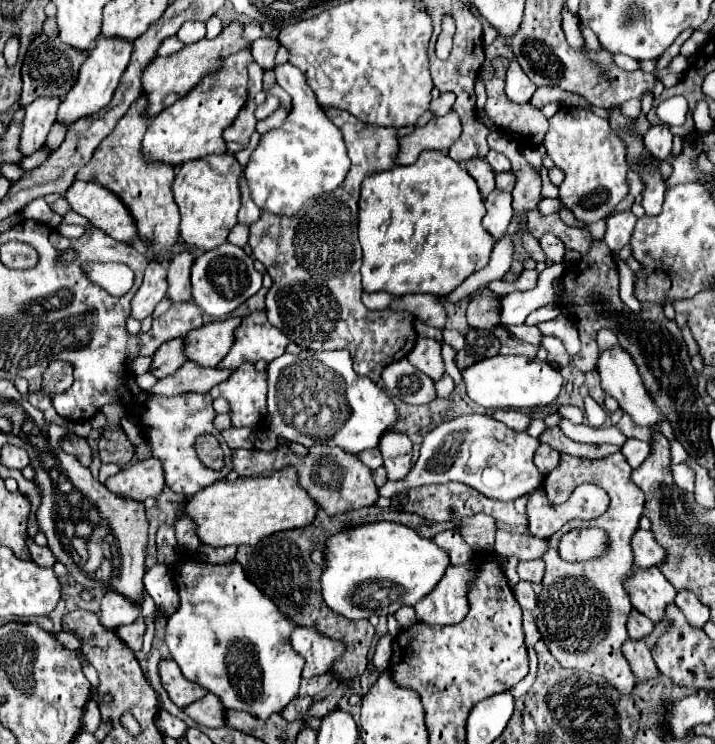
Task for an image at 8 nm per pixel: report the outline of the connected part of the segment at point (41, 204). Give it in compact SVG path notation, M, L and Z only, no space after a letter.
M37 198L31 201L22 210L22 217L24 219L33 219L51 225L52 228L57 228L63 217L52 211L44 198Z

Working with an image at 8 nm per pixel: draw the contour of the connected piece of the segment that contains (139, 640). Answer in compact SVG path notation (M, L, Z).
M137 618L129 626L119 628L117 630L117 636L121 640L125 640L125 646L127 648L133 648L133 652L139 652L141 650L141 644L143 644L143 632L145 632L145 622L143 622L143 618Z

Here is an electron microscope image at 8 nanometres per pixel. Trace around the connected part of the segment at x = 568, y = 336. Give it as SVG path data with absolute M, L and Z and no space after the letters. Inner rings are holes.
M559 314L559 316L549 320L549 322L539 322L537 328L545 336L556 336L559 338L570 356L574 356L579 352L581 343L577 327L566 315Z

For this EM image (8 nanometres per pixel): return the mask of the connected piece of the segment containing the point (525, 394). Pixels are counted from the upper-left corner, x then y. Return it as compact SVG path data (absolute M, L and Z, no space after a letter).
M493 356L479 360L465 370L461 370L467 396L485 408L535 408L535 406L547 406L555 402L559 396L559 390L563 386L563 376L557 368L553 368L547 362L527 358L527 356Z

